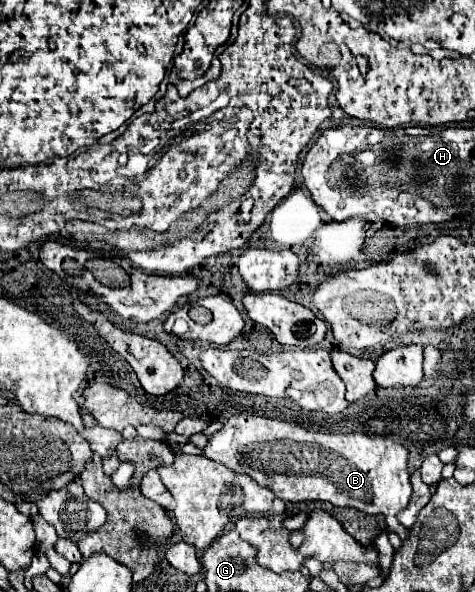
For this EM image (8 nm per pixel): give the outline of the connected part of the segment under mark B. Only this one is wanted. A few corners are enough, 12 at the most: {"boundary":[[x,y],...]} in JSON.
{"boundary":[[231,416],[203,452],[285,502],[397,514],[411,500],[391,436]]}

